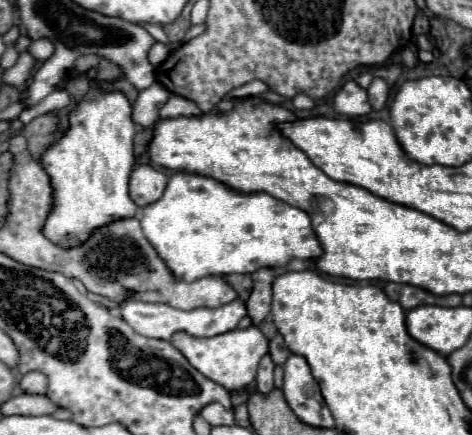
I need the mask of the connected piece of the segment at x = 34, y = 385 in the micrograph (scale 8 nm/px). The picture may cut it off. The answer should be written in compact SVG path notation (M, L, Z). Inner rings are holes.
M27 372L21 376L19 386L27 394L45 394L47 392L47 378L41 372Z

